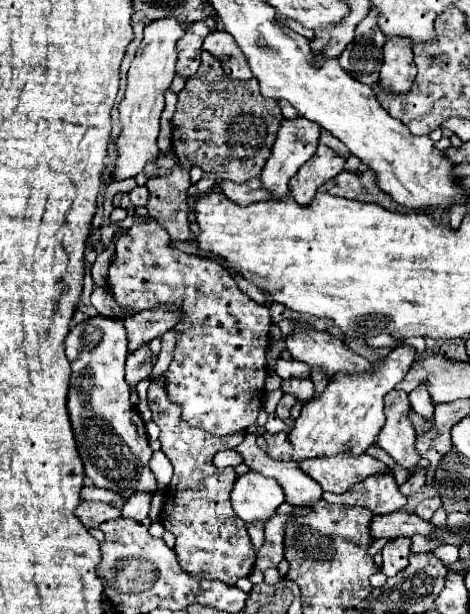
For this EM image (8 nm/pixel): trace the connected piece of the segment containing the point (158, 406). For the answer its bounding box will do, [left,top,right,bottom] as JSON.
[148,377,256,585]

